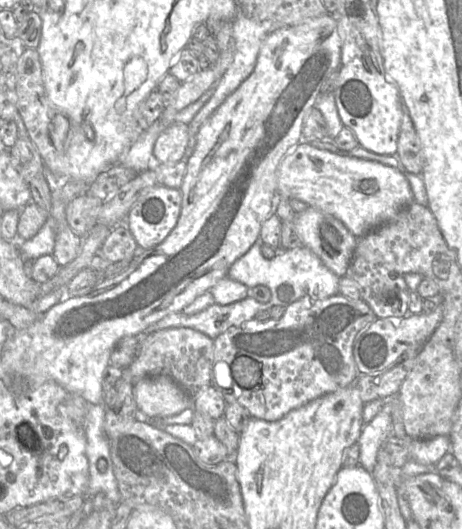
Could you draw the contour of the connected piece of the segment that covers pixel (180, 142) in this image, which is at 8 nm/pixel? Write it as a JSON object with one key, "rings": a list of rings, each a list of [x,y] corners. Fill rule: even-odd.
{"rings":[[[173,123],[157,138],[153,154],[155,161],[161,164],[173,164],[185,155],[189,142],[189,125]]]}

